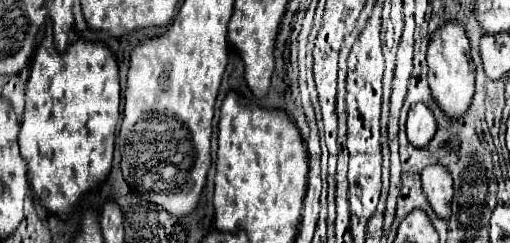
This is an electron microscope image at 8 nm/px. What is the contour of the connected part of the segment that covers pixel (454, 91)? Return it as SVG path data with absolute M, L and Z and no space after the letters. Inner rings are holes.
M447 23L445 27L435 31L427 49L427 65L429 65L431 95L437 101L439 109L451 121L463 119L471 109L471 101L475 93L475 65L469 53L469 39L459 23Z

